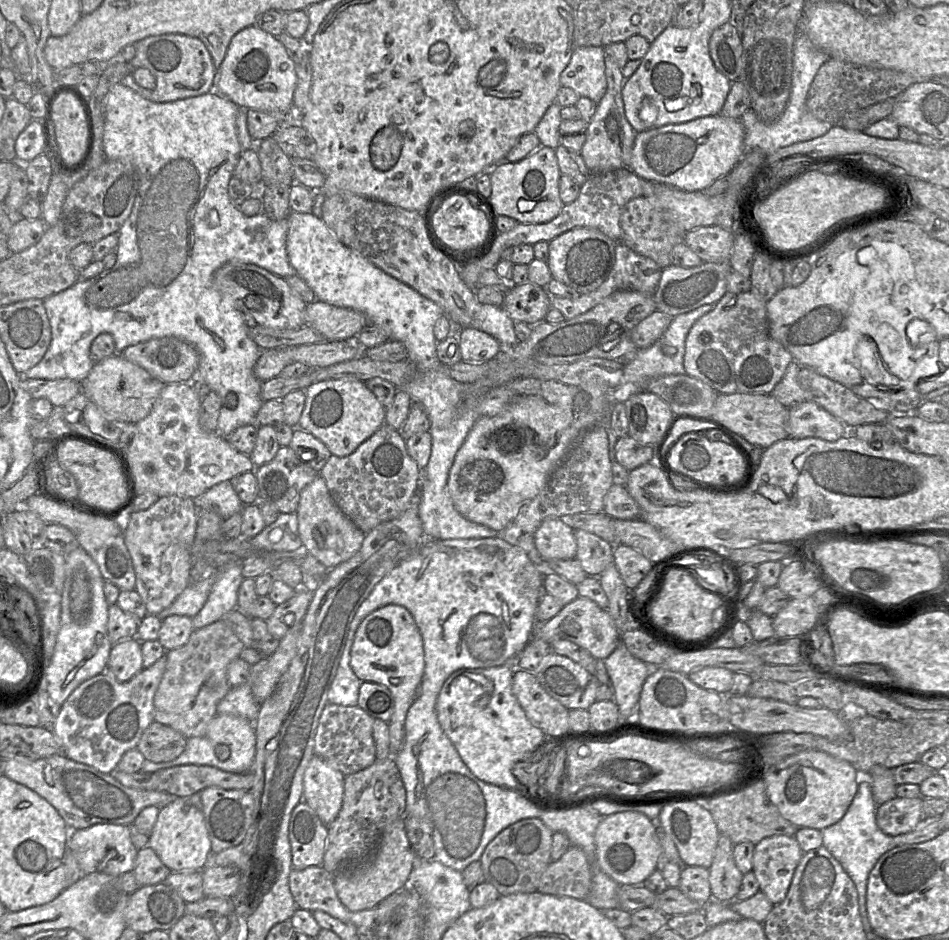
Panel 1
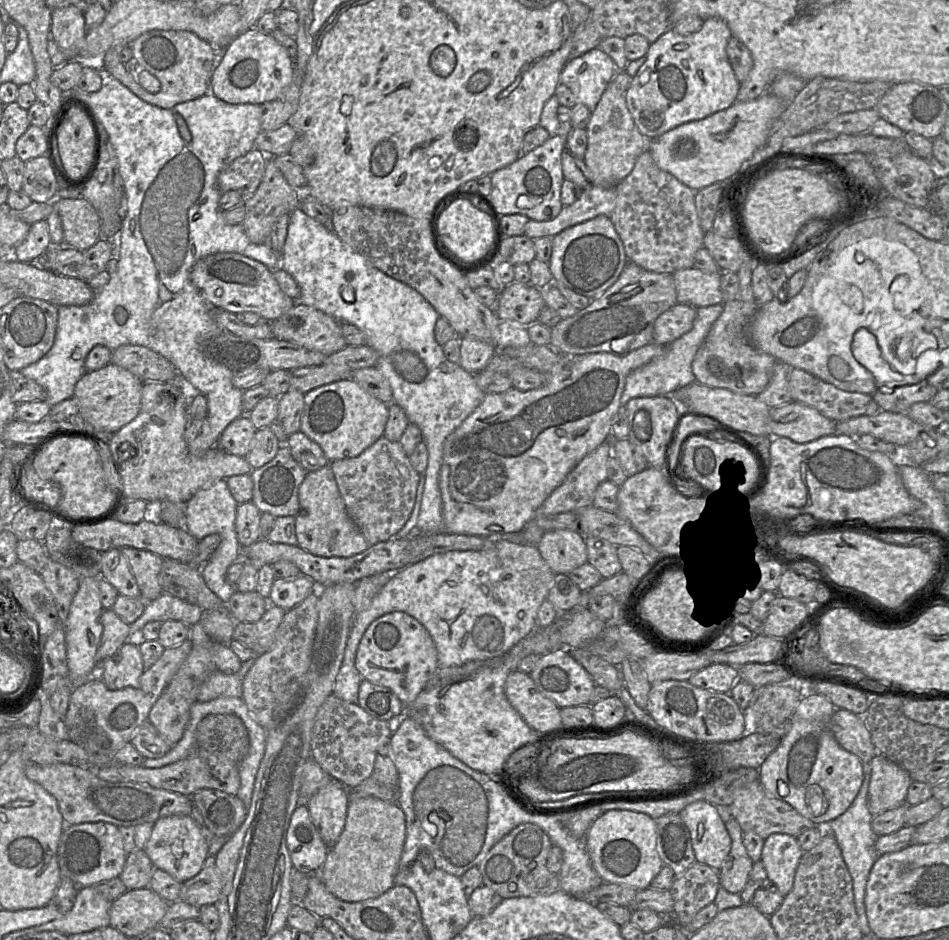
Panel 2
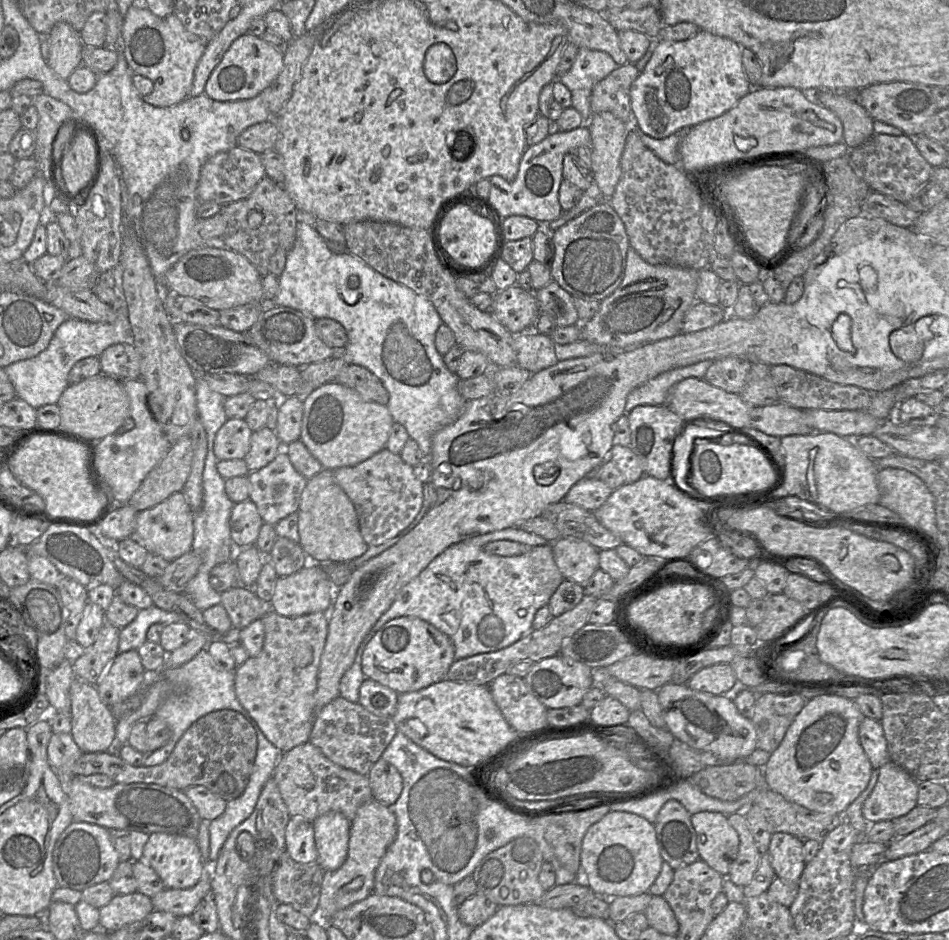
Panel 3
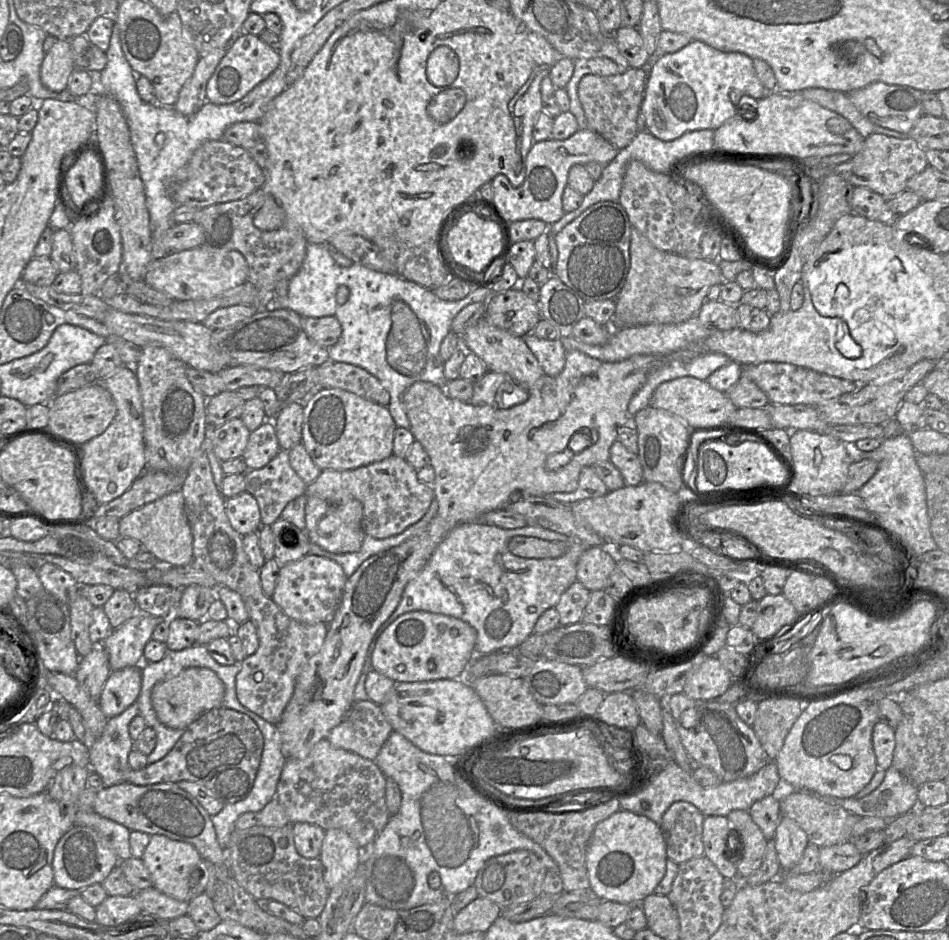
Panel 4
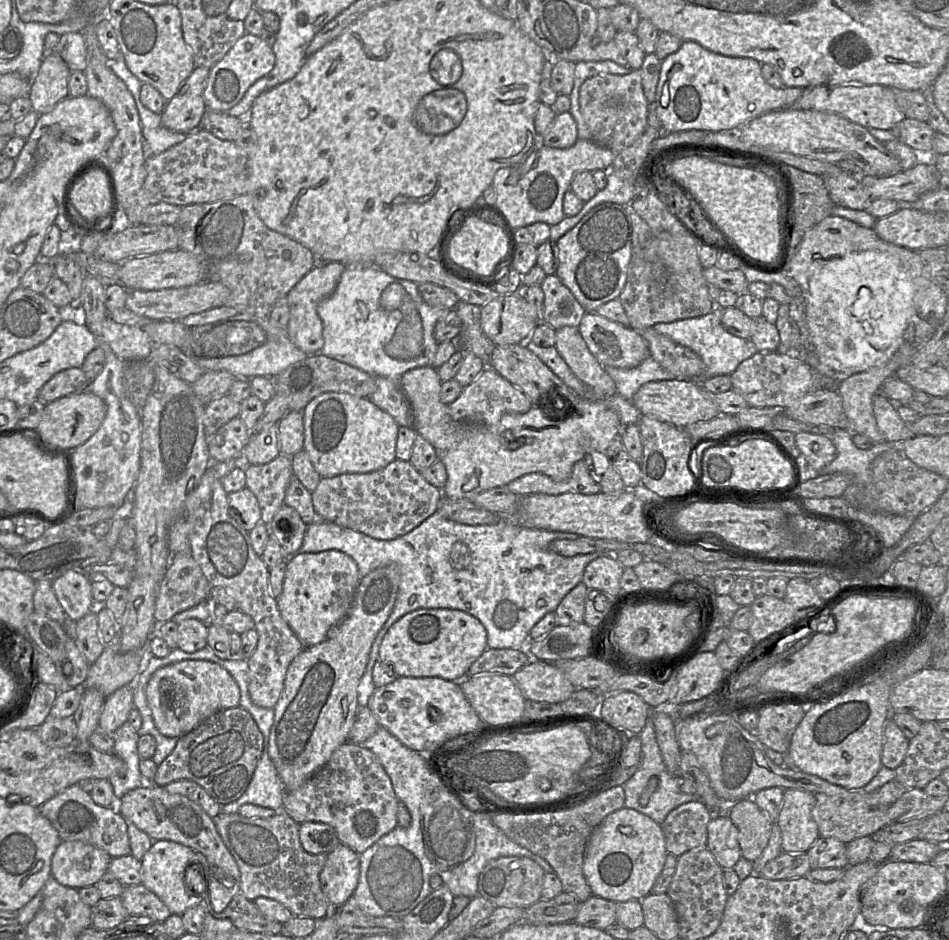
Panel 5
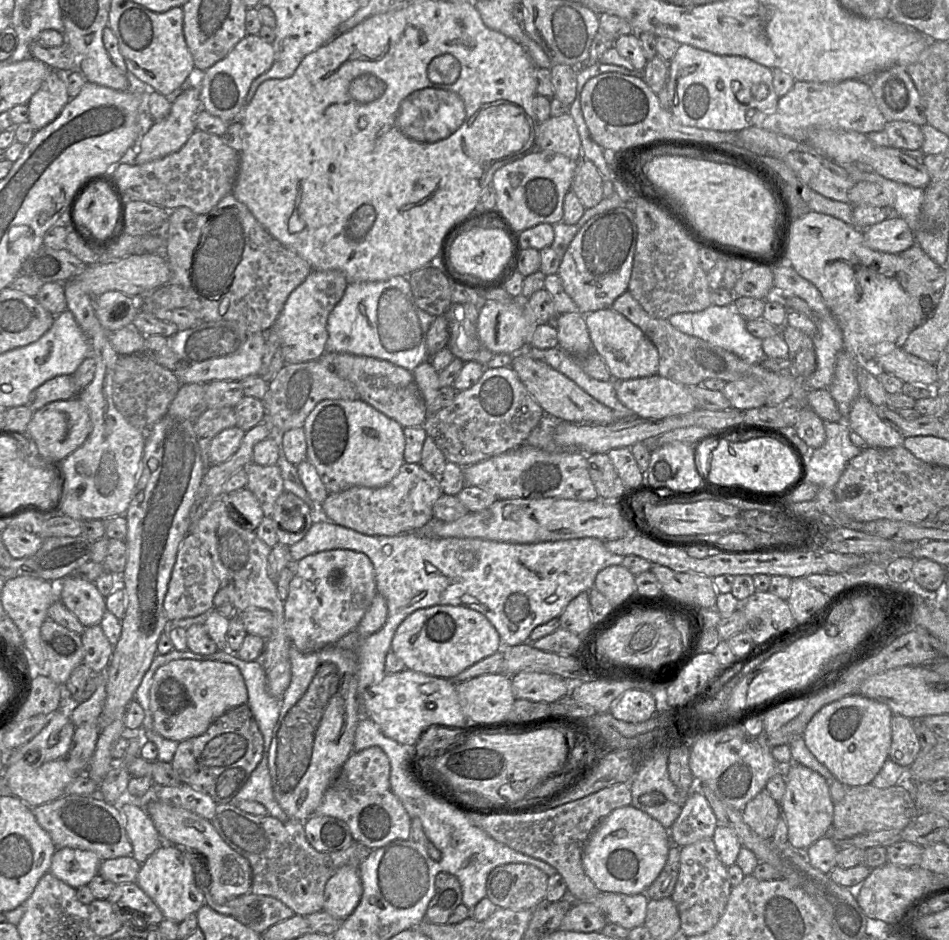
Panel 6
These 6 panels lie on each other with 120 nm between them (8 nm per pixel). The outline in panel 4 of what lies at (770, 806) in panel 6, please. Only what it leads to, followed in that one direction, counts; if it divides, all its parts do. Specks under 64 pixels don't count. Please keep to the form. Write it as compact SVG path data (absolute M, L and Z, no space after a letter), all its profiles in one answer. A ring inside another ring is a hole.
M734 810L728 814L727 819L733 825L733 830L737 831L735 834L742 844L737 875L745 880L761 866L768 841L748 811Z

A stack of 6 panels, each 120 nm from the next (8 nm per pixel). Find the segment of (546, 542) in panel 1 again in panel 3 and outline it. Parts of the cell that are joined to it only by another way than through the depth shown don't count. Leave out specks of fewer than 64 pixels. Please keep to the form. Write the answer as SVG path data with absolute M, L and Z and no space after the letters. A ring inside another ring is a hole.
M560 537L553 542L548 542L552 546L554 561L559 568L564 579L568 579L577 584L586 583L599 568L599 551L592 544L573 537Z

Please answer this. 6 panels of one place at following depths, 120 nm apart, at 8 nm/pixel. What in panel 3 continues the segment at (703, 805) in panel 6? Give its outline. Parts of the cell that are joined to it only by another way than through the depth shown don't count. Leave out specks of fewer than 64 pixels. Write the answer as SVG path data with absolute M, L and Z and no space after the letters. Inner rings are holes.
M679 801L666 802L654 826L661 857L674 870L700 859L691 814Z

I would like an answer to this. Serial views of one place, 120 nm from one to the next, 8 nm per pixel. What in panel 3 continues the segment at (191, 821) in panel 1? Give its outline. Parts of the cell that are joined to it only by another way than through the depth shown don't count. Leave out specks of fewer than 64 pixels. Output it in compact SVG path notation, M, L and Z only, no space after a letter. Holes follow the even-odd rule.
M162 832L150 834L144 845L143 860L161 878L166 889L187 889L195 886L204 873L204 863L196 839Z

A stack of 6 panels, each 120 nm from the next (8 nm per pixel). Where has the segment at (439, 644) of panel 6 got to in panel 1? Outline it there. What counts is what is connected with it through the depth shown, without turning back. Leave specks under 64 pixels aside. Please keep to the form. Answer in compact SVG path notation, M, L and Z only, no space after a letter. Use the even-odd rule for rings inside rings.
M389 604L365 617L354 638L350 667L361 682L381 684L390 691L393 697L394 711L388 722L390 757L393 757L402 749L405 718L408 709L415 701L415 691L420 686L425 668L423 639L411 613L400 605Z

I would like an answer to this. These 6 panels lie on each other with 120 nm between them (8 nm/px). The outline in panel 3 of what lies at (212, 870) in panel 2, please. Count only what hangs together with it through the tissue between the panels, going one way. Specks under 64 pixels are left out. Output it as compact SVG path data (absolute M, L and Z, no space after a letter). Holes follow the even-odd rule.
M204 863L204 873L198 883L187 889L164 889L151 897L154 910L170 912L178 918L191 916L200 901L211 893L210 865Z

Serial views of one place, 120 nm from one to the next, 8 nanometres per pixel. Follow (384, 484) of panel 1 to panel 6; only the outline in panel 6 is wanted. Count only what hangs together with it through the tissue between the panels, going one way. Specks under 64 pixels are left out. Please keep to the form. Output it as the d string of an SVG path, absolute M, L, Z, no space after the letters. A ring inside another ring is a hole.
M406 463L399 473L386 486L381 488L352 487L339 493L330 493L320 508L323 515L332 523L369 536L397 536L416 532L427 524L433 515L433 506L443 494L434 475L426 472L419 463Z

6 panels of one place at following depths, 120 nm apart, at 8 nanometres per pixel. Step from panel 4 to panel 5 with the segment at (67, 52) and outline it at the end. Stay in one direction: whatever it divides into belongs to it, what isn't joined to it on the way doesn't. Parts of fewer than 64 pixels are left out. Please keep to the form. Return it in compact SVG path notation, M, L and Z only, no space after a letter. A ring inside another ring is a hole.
M46 53L28 94L32 110L39 115L48 113L58 102L68 97L70 73L71 70L61 57Z

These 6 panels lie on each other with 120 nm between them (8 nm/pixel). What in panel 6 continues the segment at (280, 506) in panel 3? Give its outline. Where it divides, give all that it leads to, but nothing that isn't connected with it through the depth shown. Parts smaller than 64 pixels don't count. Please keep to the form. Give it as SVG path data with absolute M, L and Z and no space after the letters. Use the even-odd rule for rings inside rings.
M251 462L246 468L247 488L258 499L264 516L271 517L275 503L284 491L280 467L277 464L261 466Z

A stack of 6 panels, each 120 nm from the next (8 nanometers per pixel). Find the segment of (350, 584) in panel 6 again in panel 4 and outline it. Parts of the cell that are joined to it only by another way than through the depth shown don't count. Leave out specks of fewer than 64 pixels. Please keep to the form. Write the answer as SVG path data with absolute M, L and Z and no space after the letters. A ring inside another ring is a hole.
M308 554L281 567L275 591L271 597L290 618L304 623L328 623L336 613L347 583L343 568L333 560Z

